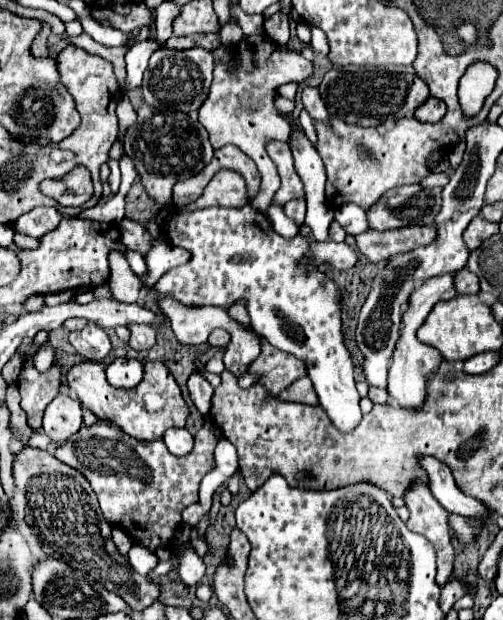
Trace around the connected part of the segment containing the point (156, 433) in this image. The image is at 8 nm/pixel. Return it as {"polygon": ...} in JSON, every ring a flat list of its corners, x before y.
{"polygon":[[81,361,73,365,67,373,67,383,71,391,75,391,83,407,87,407,99,419,119,425,127,435,139,441,155,441,161,439,165,429,169,427,185,427,185,419,189,415,179,385,163,361,149,361,141,385,131,391,115,389,113,385,109,385,103,363,91,363,91,361]]}

